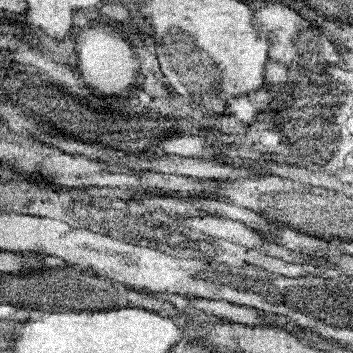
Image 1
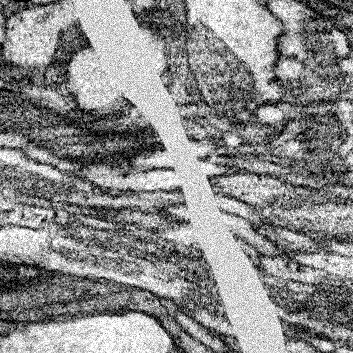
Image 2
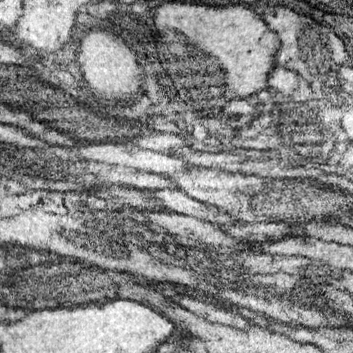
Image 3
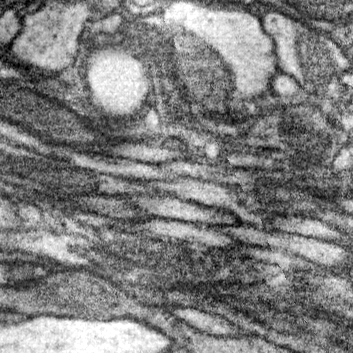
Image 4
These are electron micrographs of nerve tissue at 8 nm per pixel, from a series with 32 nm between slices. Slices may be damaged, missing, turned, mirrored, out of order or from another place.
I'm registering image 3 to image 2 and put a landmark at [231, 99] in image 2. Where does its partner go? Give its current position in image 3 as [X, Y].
[200, 93]

